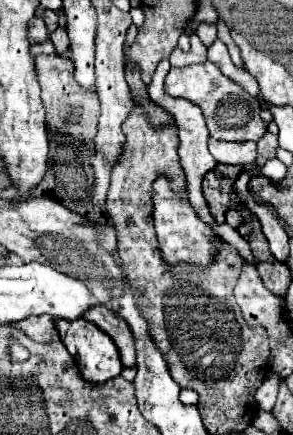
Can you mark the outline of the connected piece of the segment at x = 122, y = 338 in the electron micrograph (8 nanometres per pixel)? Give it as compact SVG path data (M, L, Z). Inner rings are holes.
M96 304L96 308L90 308L84 318L92 324L96 324L100 330L104 330L114 344L118 346L120 352L120 360L126 368L134 368L136 366L136 344L134 344L134 336L132 330L128 328L126 320L120 320L120 316L116 316L116 312L108 310L102 304Z

